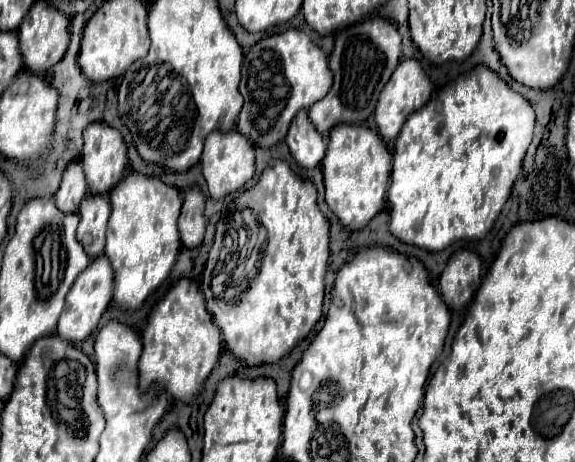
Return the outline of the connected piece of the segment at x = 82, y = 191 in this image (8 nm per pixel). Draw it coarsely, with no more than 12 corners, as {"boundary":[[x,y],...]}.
{"boundary":[[80,162],[68,164],[54,196],[64,214],[88,194]]}

